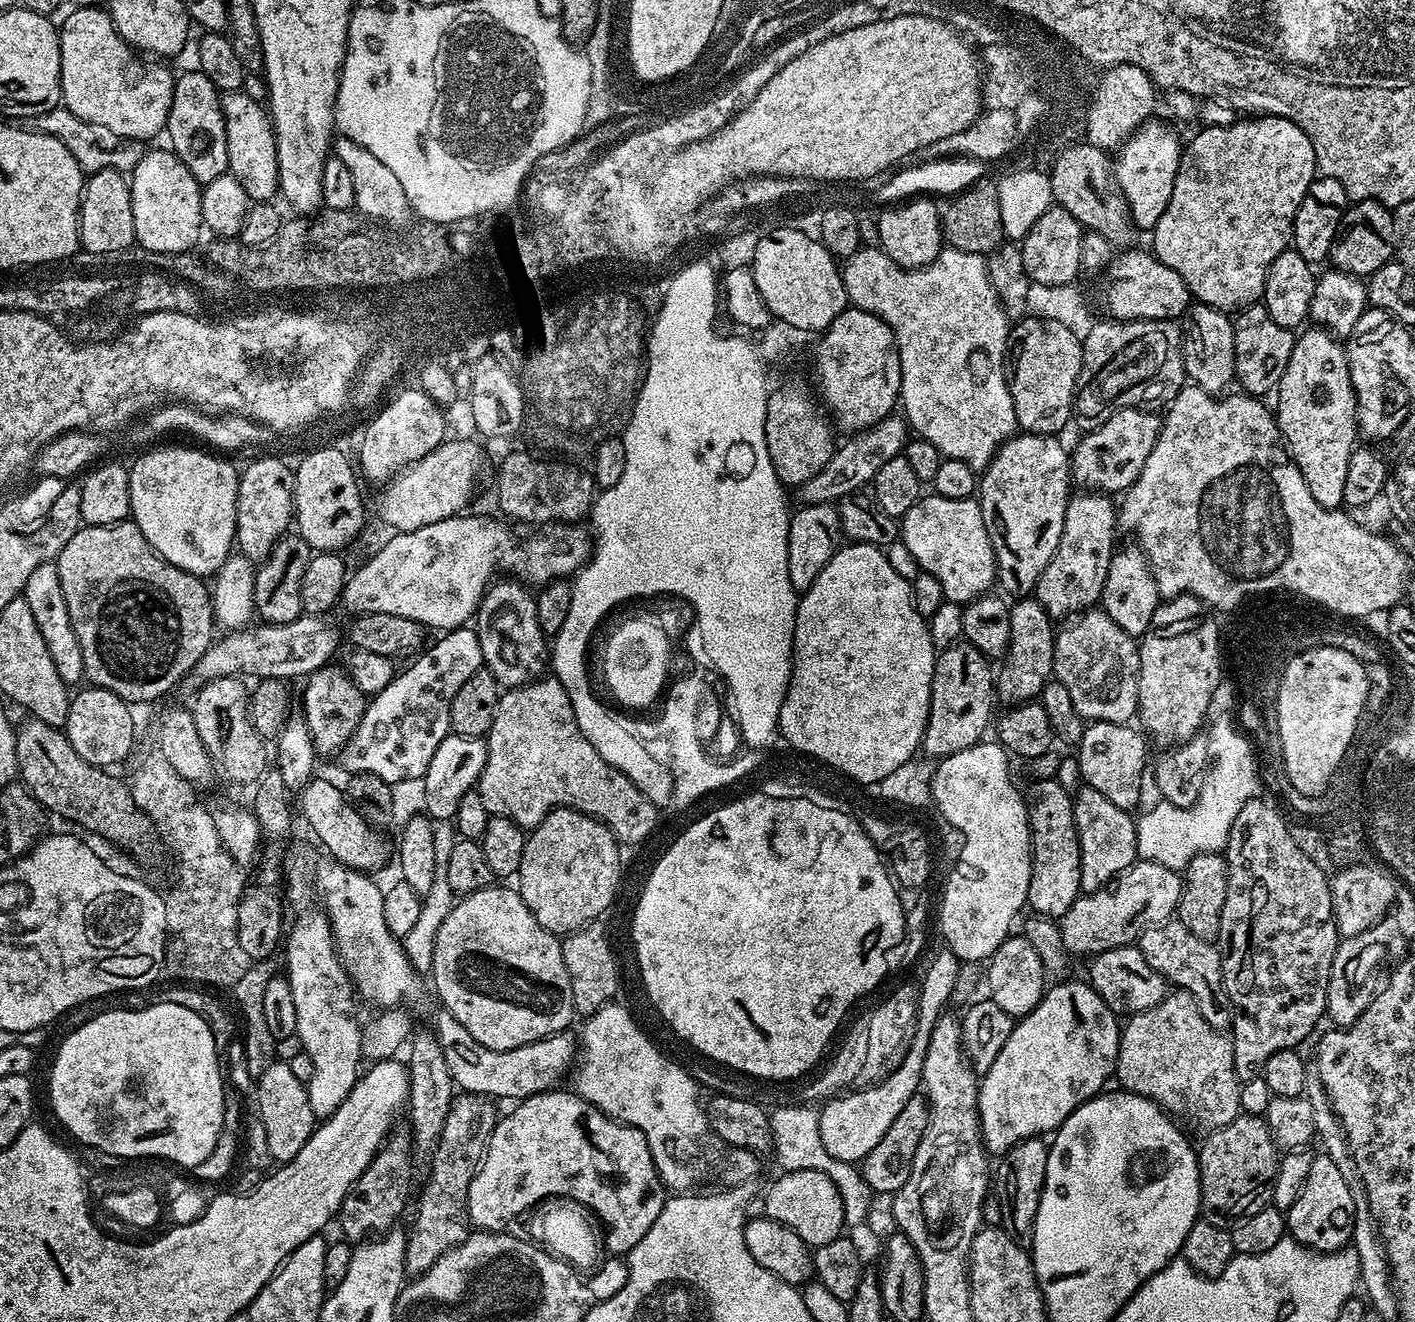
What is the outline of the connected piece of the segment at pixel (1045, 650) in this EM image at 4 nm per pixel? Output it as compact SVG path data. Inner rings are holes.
M1035 598L1017 600L1020 601L1010 607L1010 642L1002 657L1004 665L998 668L995 677L995 691L1008 706L1035 701L1039 697L1036 695L1047 686L1048 679L1051 681L1054 676L1052 663L1057 634L1054 621Z

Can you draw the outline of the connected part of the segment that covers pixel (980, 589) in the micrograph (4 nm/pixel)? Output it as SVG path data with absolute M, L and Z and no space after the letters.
M935 494L925 495L906 514L898 524L899 539L904 541L906 550L914 554L914 558L920 563L925 573L929 572L940 583L944 591L945 601L959 604L969 604L970 601L985 595L991 584L997 583L996 559L990 542L990 534L986 534L986 522L982 518L979 499L959 500L958 498L942 498Z

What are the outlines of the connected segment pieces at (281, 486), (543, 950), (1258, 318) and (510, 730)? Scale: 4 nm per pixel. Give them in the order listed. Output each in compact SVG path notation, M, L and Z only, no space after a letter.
M264 456L253 464L248 464L239 473L240 485L236 495L236 543L239 555L245 556L253 562L263 562L268 557L270 550L289 531L294 520L292 507L292 485L294 472L291 467L287 468L276 456Z
M499 886L483 888L457 899L450 914L446 914L446 922L442 922L434 942L430 979L436 983L436 992L444 1003L441 1005L448 1006L452 992L468 999L451 1005L450 1011L482 1046L490 1046L494 1050L514 1050L514 1046L526 1046L535 1040L560 1034L574 1020L570 978L566 974L560 945L561 941L536 921L519 891L512 889L511 892Z
M1262 302L1248 305L1247 308L1241 308L1235 313L1232 321L1232 329L1234 330L1234 366L1236 367L1237 385L1241 384L1243 391L1249 396L1264 398L1275 393L1282 374L1286 374L1286 362L1290 362L1290 354L1296 345L1297 333L1286 326L1278 326L1278 322L1274 322L1274 318L1270 318L1270 310L1266 310L1266 306Z
M548 674L533 684L507 689L498 702L486 743L488 756L480 772L478 791L491 815L510 818L519 828L531 830L537 828L555 808L573 808L603 822L624 846L643 845L646 834L657 831L658 809L653 797L641 785L630 782L626 774L610 766L610 762L590 746L586 734L582 734L578 726L578 718L574 718L570 694L566 694L562 682L555 675Z

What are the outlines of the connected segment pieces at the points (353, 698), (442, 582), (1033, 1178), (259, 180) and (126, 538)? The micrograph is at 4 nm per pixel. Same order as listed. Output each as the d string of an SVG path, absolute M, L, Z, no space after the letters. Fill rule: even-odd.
M327 664L311 673L305 681L304 709L302 715L308 723L312 741L317 753L339 753L344 743L351 738L363 712L360 708L367 708L367 695L352 682L343 671L336 671L332 664Z
M461 514L451 516L442 522L434 522L434 526L422 526L422 530L413 532L396 532L392 537L361 566L353 571L344 582L344 595L342 608L352 612L353 617L378 614L392 614L398 618L414 619L429 629L451 630L463 628L475 617L480 608L480 600L488 590L488 585L493 583L494 575L507 574L509 577L523 582L525 585L543 586L551 584L553 580L562 580L571 577L588 563L594 547L594 536L583 523L562 524L549 527L547 530L536 530L531 534L516 535L516 542L528 542L528 552L516 552L506 546L509 534L514 531L511 523L503 519L495 520L492 516L468 516ZM564 544L572 544L572 550L556 550Z
M1032 1136L1029 1140L1014 1145L1005 1152L999 1161L1000 1169L994 1172L994 1184L1000 1187L1000 1220L999 1227L1018 1246L1031 1249L1034 1238L1034 1222L1038 1218L1038 1206L1042 1202L1044 1183L1046 1182L1046 1158L1050 1147L1047 1139Z
M239 90L221 95L220 109L226 122L228 172L240 183L242 190L246 190L249 201L271 201L280 187L280 175L276 134L272 131L272 117L267 107Z
M129 518L120 524L107 524L106 526L82 526L62 546L60 555L54 561L58 570L58 582L62 582L62 594L66 594L66 610L70 610L70 622L74 626L74 634L78 634L78 646L82 646L82 666L89 685L105 688L121 696L129 702L156 702L159 696L164 696L183 676L187 677L196 663L206 654L208 647L214 642L212 628L214 629L214 613L212 611L212 593L209 585L201 577L190 574L170 562L166 562L146 542L142 530L138 530L136 521Z

